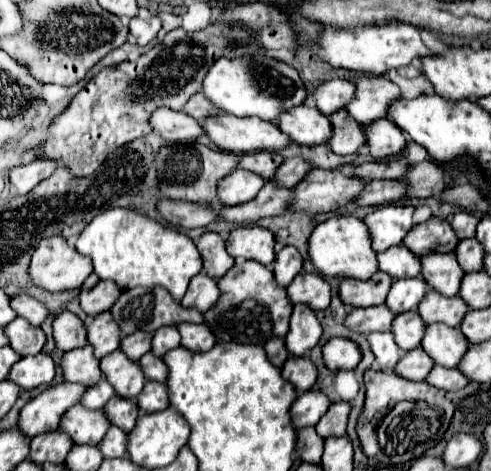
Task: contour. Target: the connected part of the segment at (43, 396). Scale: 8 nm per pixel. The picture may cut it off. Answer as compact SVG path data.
M60 383L48 387L22 407L16 427L20 429L20 433L24 433L24 437L30 439L40 433L56 431L64 411L76 405L84 391L86 387L80 383Z

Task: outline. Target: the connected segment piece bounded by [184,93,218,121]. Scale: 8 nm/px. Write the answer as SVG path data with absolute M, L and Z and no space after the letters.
M196 93L184 107L184 113L196 117L198 121L204 121L208 115L218 115L216 107L212 107L212 103L202 95L202 93Z

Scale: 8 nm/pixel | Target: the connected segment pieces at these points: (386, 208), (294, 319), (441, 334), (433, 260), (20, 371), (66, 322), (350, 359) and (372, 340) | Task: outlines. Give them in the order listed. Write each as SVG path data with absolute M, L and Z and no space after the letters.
M382 205L376 211L368 213L362 221L368 227L372 249L376 253L386 251L388 247L400 245L406 233L414 227L412 221L414 207L404 205Z
M294 305L290 317L290 331L284 337L284 345L290 355L302 357L306 355L320 339L322 327L316 319L316 313L306 305Z
M432 323L426 327L422 337L422 349L434 359L436 365L456 367L462 355L468 351L468 339L458 327L448 327L442 323Z
M454 253L424 255L420 257L420 263L422 263L420 279L424 279L432 289L442 293L444 297L454 297L458 293L464 271L460 269Z
M38 353L32 357L22 357L18 363L14 363L8 379L14 381L20 389L30 391L40 385L50 385L54 375L56 375L56 365L52 357L46 353Z
M62 311L52 321L52 335L54 335L54 343L60 351L72 351L72 349L84 347L88 343L84 323L70 311Z
M342 337L330 339L322 347L322 355L324 355L324 365L330 371L354 369L362 359L362 353L360 353L358 345L354 341L350 341L350 339L342 339Z
M370 333L366 339L368 339L370 349L372 349L375 357L371 368L373 370L392 372L394 365L402 357L402 351L394 343L392 335L390 333Z

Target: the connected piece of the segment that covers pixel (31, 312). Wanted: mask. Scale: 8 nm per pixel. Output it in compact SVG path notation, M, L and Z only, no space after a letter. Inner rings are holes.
M30 295L12 297L10 303L12 303L12 309L16 311L16 315L22 317L22 319L26 319L26 321L32 323L32 325L40 325L40 323L46 319L46 315L48 315L46 307L44 307L42 303L38 303L38 301L36 301L34 297L30 297Z

